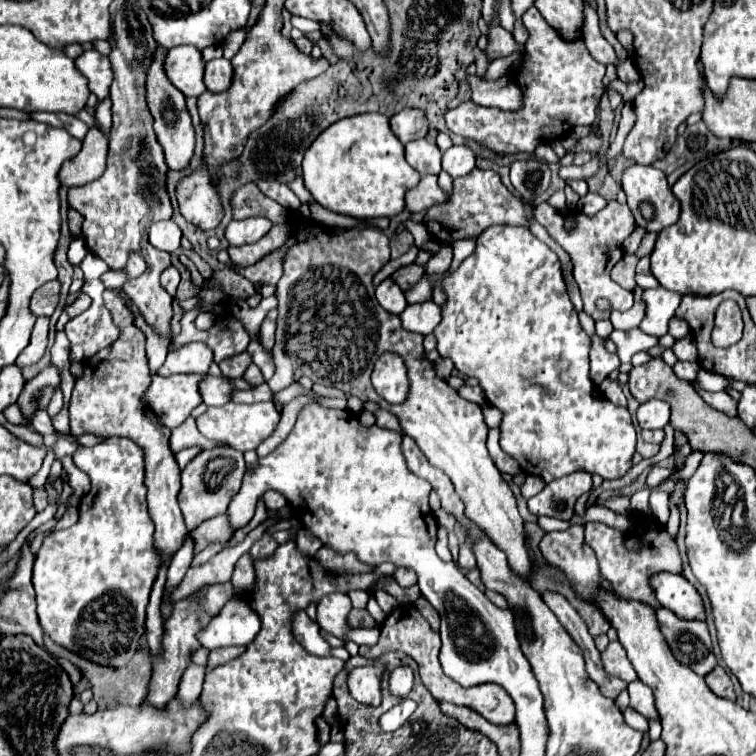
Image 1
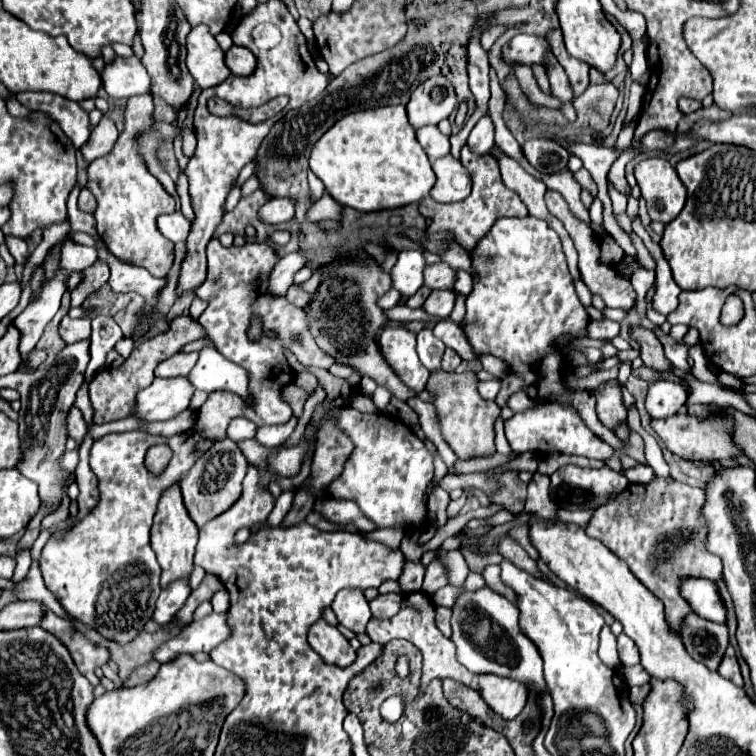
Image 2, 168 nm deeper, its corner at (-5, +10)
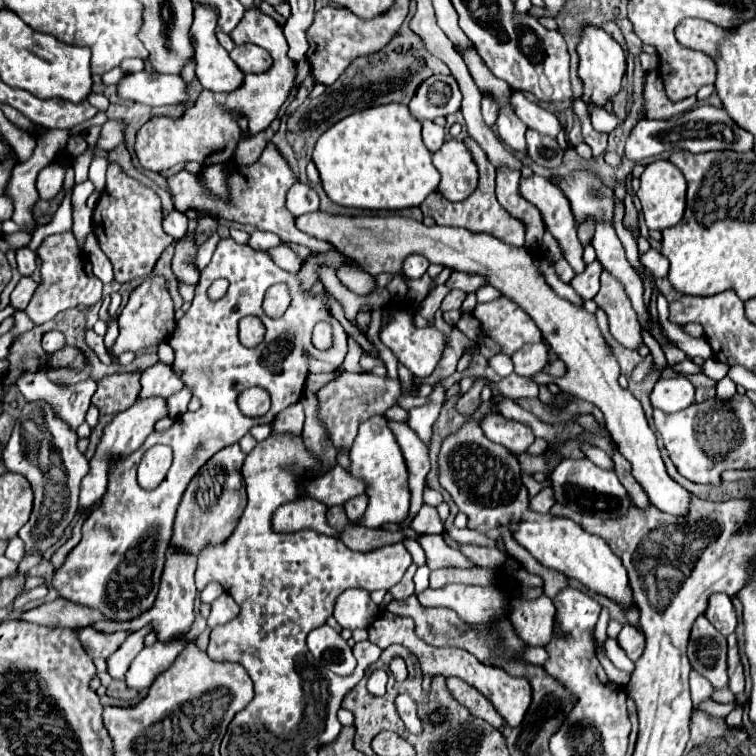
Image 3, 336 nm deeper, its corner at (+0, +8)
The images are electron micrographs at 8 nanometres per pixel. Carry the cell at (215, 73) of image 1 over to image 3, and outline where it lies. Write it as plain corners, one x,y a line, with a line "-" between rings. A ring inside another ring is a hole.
243,44
243,46
235,46
229,52
231,60
239,66
241,72
245,74
253,74
253,72
265,72
271,66
271,56
267,50
255,46
255,44

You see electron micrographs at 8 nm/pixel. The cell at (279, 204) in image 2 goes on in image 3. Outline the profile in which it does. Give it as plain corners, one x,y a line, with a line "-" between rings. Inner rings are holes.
293,184
287,192
287,202
285,202
287,210
295,216
303,216
309,212
315,212
319,208
319,196
313,188
309,188
307,184

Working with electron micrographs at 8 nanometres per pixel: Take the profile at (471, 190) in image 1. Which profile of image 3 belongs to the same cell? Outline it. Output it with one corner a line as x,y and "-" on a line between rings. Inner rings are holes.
465,138
463,142
469,148
469,152
473,154
473,160
477,162
477,170
479,170
477,190
467,200
461,200
455,204
443,200
443,196
437,196
437,192
433,192
429,196
429,200
425,198
425,202
421,204
423,216
425,216
425,208
427,208
427,216
431,216
441,226
459,226
459,228
467,228
471,232
485,232
485,234
491,234
513,246
523,246
525,244
525,224
521,220
517,220
515,216
511,216
495,198
495,168
489,164
485,152
479,148
479,144
473,138
-
433,196
437,196
437,200
433,200

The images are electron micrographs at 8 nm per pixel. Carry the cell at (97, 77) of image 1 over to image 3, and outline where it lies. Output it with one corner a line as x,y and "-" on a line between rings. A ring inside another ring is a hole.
133,72
125,74
117,84
117,96
129,102
139,102
147,106
163,106
187,102
187,84
177,74
151,74

